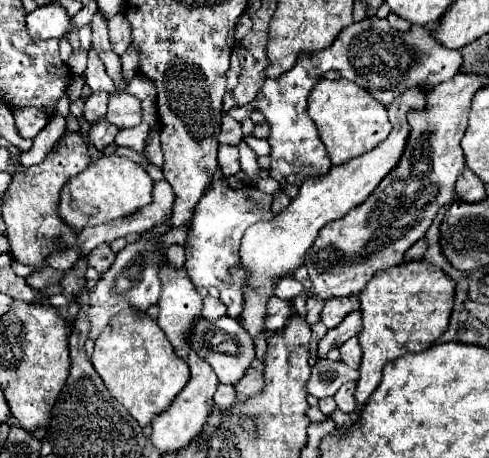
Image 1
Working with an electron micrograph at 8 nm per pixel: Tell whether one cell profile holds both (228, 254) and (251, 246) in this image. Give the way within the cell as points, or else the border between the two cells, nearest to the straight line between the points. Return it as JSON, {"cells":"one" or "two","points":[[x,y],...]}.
{"cells":"two","points":[[242,307],[242,288],[247,276],[247,272],[244,272],[239,265],[239,249],[242,236],[252,224],[271,220],[275,218],[275,215]]}

